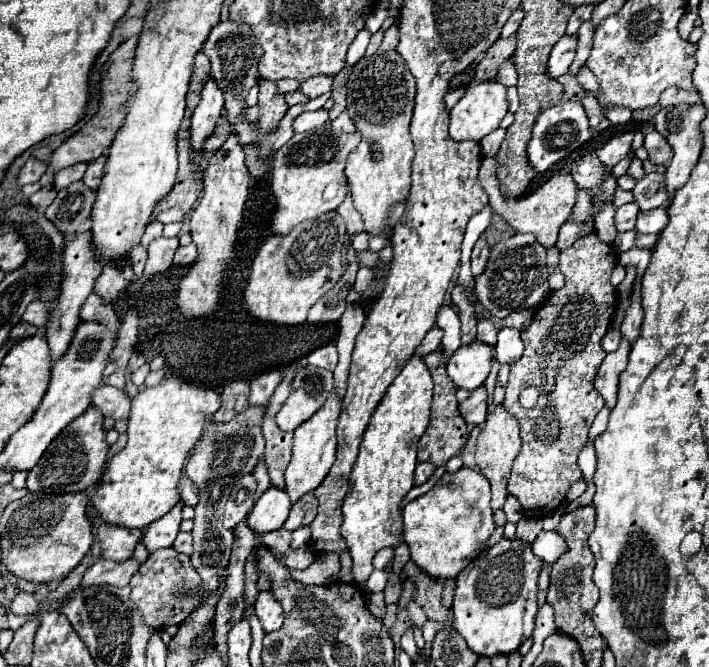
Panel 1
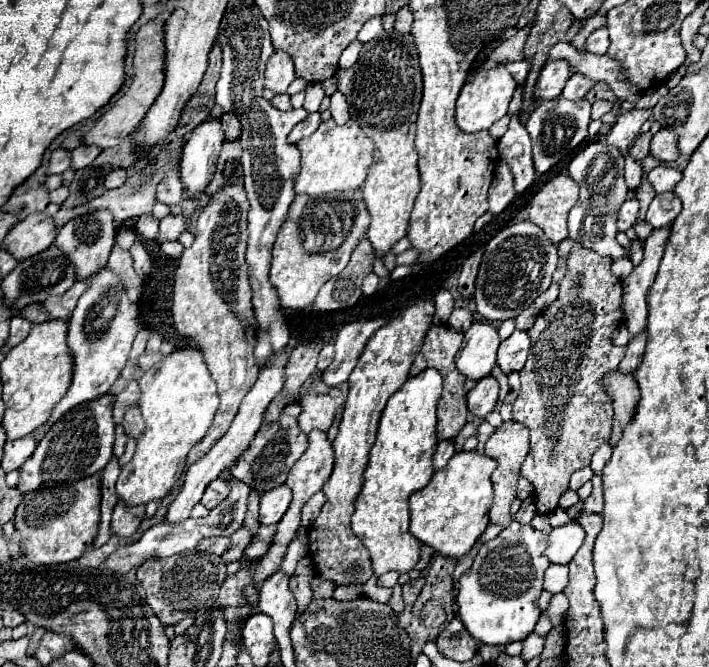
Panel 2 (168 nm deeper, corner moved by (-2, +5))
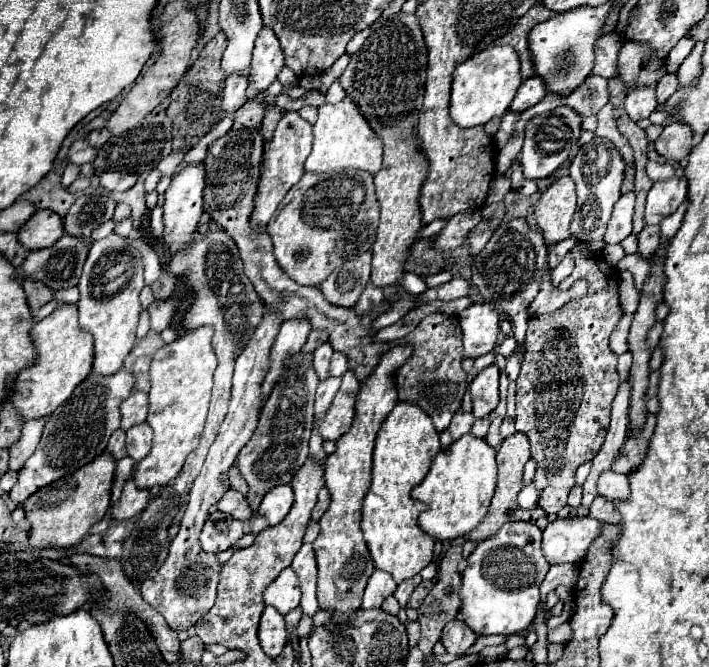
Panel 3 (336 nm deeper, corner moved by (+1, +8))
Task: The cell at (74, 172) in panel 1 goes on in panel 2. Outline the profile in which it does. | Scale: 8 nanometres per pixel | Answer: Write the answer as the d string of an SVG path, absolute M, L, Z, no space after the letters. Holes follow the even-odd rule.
M81 145L81 147L77 147L73 151L73 165L71 167L73 169L81 169L81 167L93 163L99 153L101 153L101 149L97 149L95 145Z

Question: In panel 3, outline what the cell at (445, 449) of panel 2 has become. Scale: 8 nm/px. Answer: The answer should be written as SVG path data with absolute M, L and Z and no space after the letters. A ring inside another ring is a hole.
M458 410L458 412L454 414L454 418L452 418L450 426L448 426L448 428L440 434L440 444L442 444L442 450L444 450L446 446L450 446L452 442L456 442L460 436L468 434L468 432L470 432L470 428L472 428L472 424L474 424L474 420L476 420L476 418L474 418L472 414Z

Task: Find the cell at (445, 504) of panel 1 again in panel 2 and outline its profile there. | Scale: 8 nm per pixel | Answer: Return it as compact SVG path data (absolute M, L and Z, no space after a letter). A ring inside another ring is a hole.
M461 451L453 455L421 491L411 495L411 533L445 557L463 557L489 525L489 509L493 505L491 473L495 467L497 461L485 453Z

